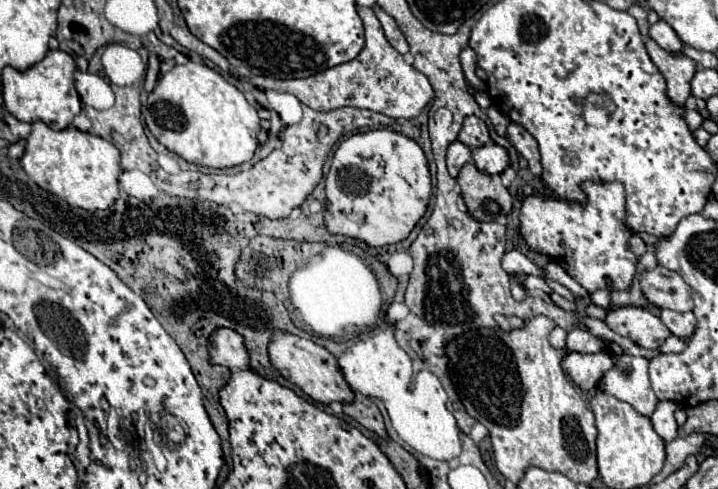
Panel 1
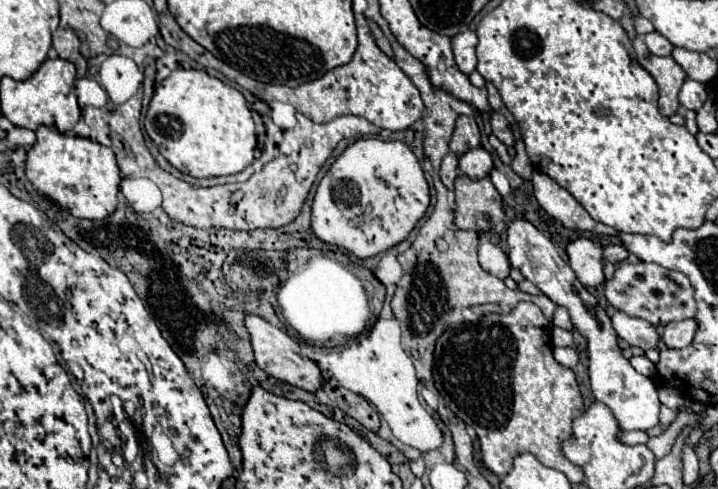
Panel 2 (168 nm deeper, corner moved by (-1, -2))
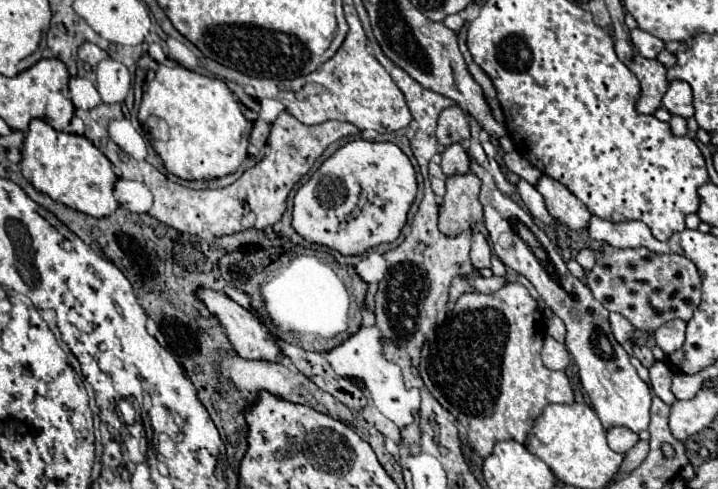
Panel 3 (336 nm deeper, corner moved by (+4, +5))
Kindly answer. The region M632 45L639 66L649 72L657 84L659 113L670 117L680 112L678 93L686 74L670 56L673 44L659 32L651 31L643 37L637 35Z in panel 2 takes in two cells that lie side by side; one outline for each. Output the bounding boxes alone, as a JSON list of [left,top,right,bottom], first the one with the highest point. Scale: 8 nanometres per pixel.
[[642,31,674,56],[632,35,686,116]]

